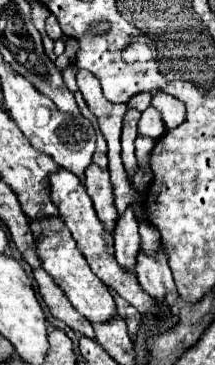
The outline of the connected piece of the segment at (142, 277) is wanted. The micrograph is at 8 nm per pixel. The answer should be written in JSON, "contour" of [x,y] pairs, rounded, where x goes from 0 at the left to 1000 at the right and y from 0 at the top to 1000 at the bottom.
{"contour":[[[647,688],[628,742],[637,742],[656,792],[693,814],[712,814],[730,830],[767,830],[777,814],[814,814],[814,819],[833,814],[814,770],[805,770],[805,748],[777,726],[758,688],[740,688],[740,710],[702,710],[665,688]]]}

